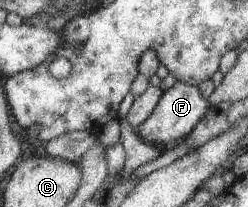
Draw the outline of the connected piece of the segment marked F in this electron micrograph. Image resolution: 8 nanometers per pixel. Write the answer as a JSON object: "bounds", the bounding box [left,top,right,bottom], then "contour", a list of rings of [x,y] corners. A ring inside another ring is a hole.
{"bounds":[136,81,211,148],"contour":[[[176,81],[170,89],[167,89],[163,93],[153,114],[141,126],[138,126],[136,131],[147,142],[157,145],[160,148],[170,148],[175,144],[185,141],[197,124],[205,118],[211,107],[210,100],[205,98],[200,87]]]}

